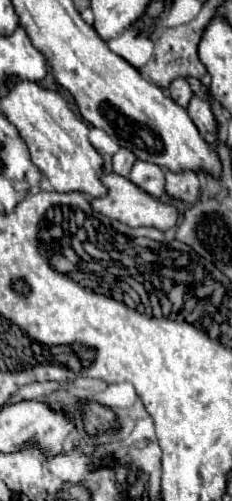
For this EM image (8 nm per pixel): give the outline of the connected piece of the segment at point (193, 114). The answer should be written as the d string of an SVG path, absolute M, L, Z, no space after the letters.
M194 95L186 111L188 111L190 119L194 121L194 125L198 127L198 131L200 131L202 135L206 135L206 133L214 133L214 131L216 131L214 113L212 113L212 109L210 109L210 105L208 105L208 101L206 101L204 97Z

